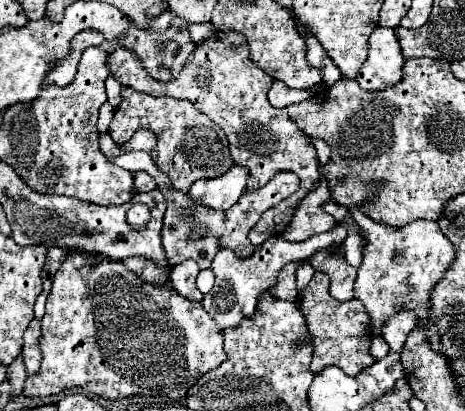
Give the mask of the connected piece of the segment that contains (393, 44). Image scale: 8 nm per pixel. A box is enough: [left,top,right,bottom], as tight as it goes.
[355,27,405,89]

